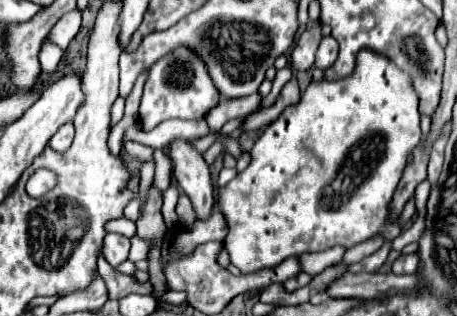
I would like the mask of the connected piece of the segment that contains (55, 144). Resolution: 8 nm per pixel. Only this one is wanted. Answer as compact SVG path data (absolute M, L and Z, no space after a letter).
M69 122L69 124L65 124L65 126L61 126L57 130L57 134L49 140L49 146L55 152L65 152L65 150L69 150L71 142L73 142L73 124Z

